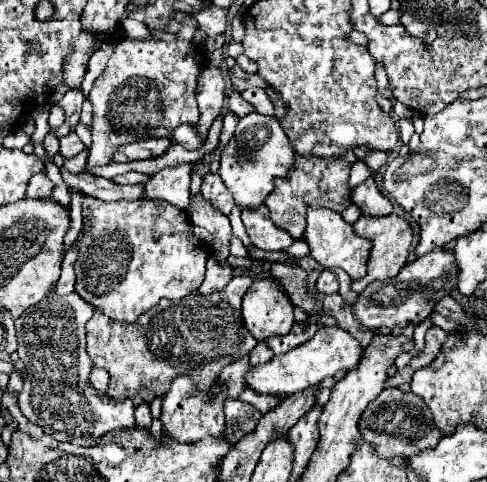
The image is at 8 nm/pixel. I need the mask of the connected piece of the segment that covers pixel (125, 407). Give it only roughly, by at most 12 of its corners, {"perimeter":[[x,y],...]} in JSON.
{"perimeter":[[75,291],[17,321],[21,413],[89,447],[135,425],[131,401],[89,385]]}

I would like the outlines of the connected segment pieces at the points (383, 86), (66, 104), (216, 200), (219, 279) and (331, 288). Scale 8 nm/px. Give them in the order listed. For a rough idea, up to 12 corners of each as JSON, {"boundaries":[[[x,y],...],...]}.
{"boundaries":[[[376,62],[377,91],[386,99],[392,96],[389,81],[383,65]],[[69,89],[59,101],[67,115],[67,125],[79,123],[85,95]],[[207,173],[201,195],[221,213],[229,215],[233,197],[229,197],[221,177]],[[215,257],[207,261],[207,275],[199,293],[225,289],[233,279],[233,267]],[[329,269],[319,275],[317,289],[325,295],[337,293],[335,273]]]}

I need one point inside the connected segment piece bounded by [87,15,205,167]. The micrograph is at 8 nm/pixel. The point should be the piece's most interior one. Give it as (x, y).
(148, 88)

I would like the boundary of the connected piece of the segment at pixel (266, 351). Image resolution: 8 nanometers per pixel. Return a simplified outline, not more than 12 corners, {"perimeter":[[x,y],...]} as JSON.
{"perimeter":[[265,345],[257,347],[249,353],[251,365],[261,365],[273,357],[273,351]]}

